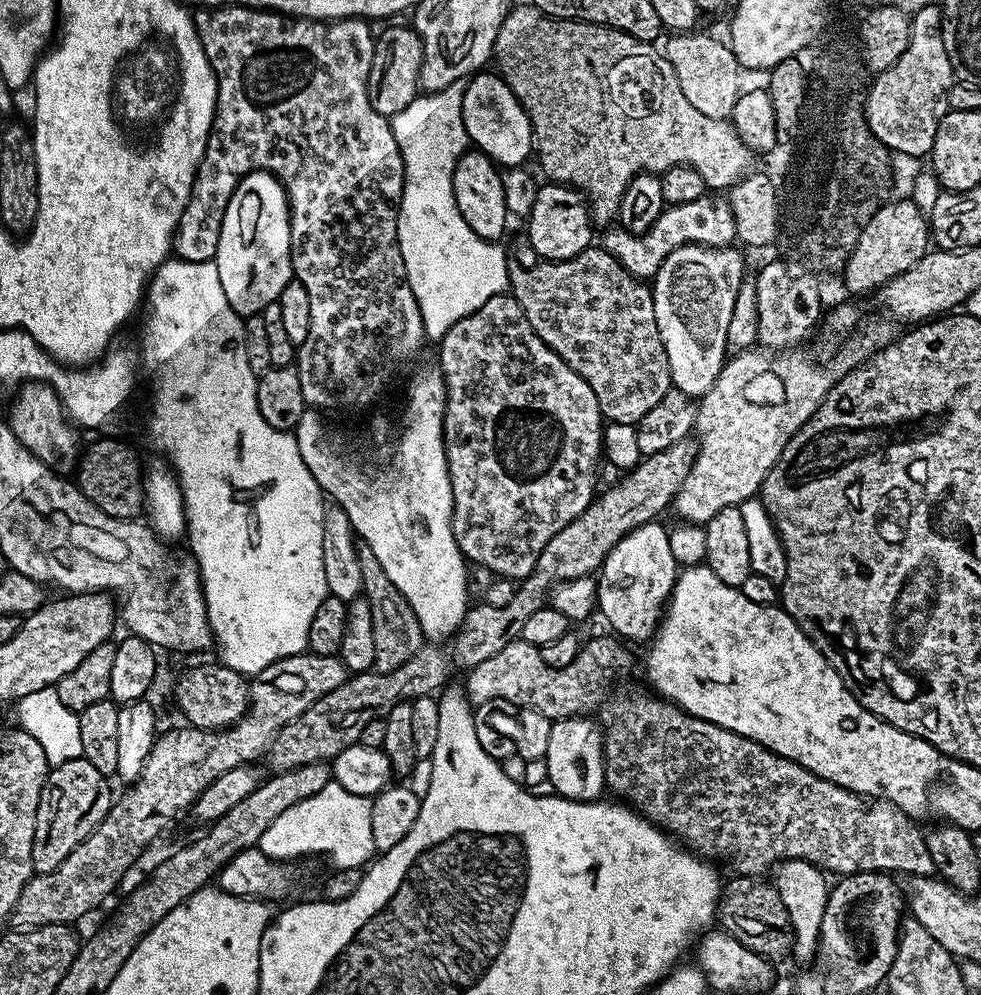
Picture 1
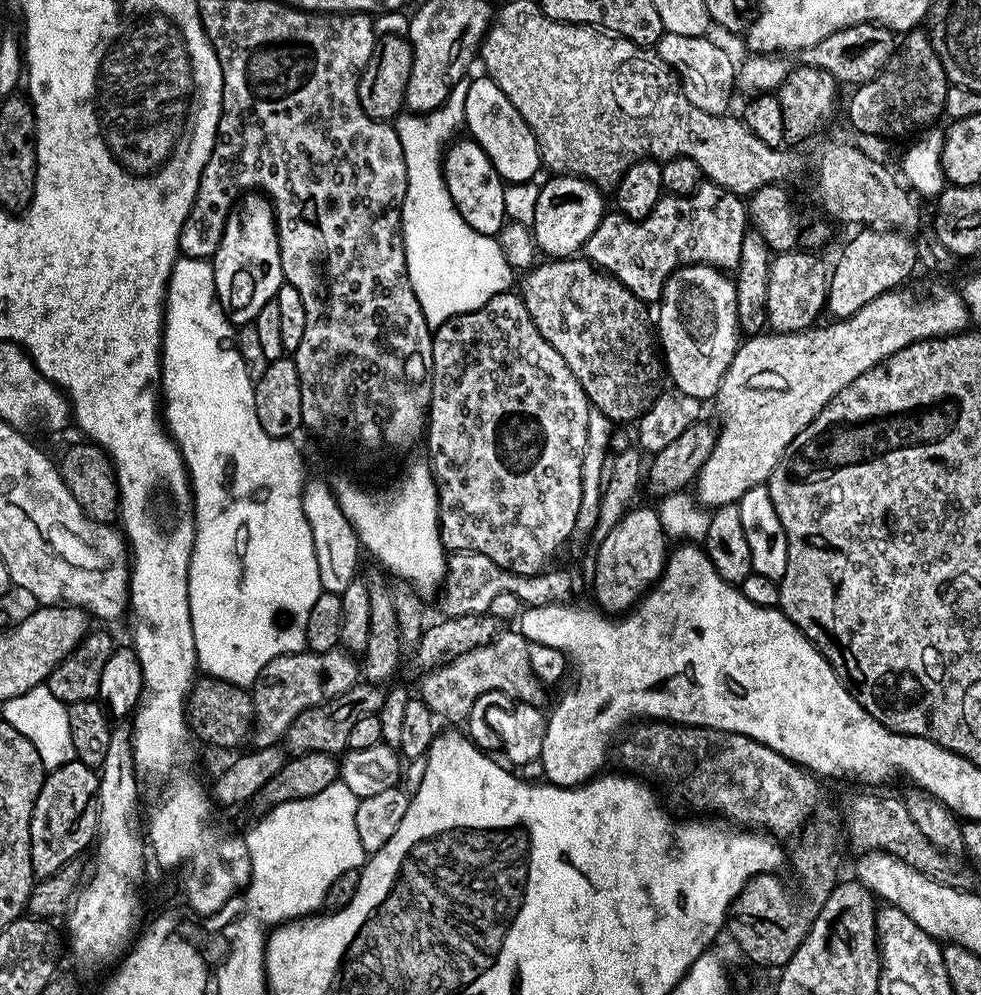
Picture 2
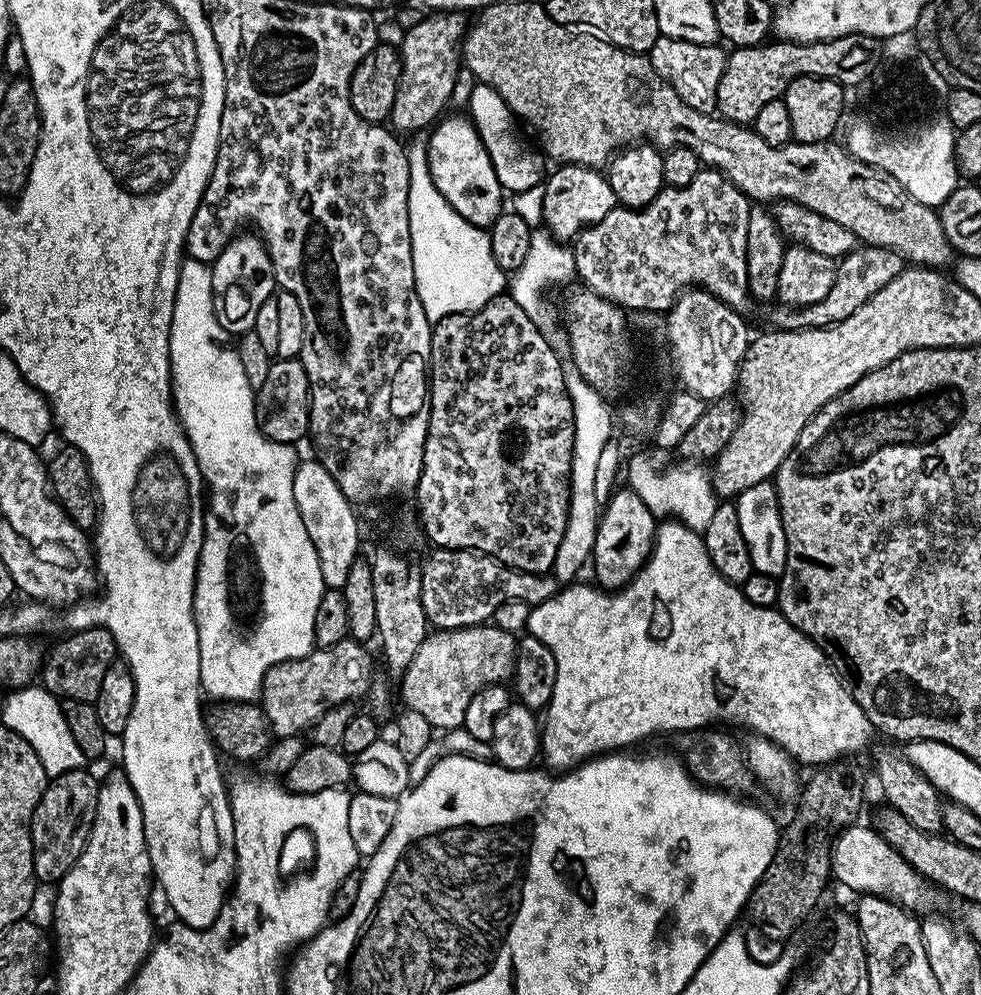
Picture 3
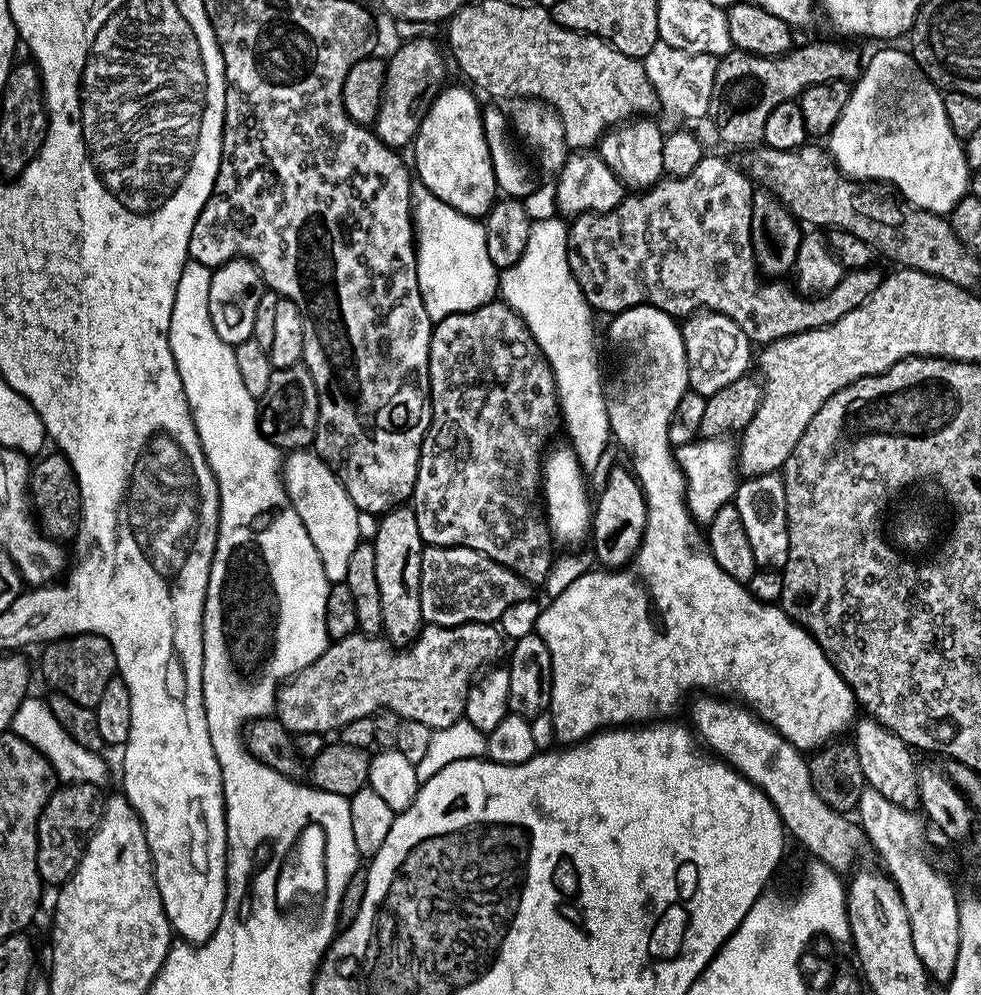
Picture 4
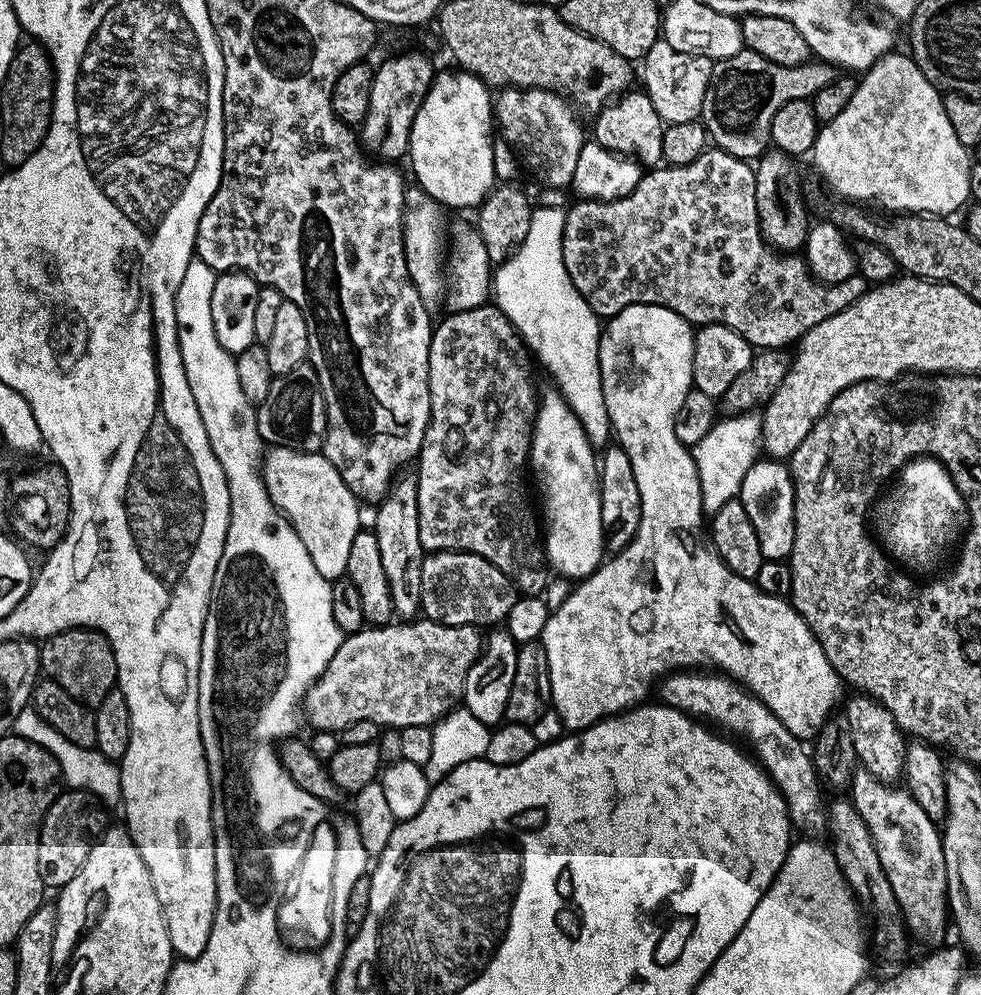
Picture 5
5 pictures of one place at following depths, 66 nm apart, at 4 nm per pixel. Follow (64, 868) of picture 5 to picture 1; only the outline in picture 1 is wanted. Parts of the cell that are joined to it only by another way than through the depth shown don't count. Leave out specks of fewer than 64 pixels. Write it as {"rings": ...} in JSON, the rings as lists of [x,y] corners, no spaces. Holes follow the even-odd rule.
{"rings":[[[83,758],[62,762],[49,771],[44,789],[40,791],[38,814],[34,826],[32,843],[32,871],[49,872],[74,851],[98,825],[104,821],[105,814],[111,810],[114,795],[108,789],[109,781],[101,772],[94,770],[90,762]]]}

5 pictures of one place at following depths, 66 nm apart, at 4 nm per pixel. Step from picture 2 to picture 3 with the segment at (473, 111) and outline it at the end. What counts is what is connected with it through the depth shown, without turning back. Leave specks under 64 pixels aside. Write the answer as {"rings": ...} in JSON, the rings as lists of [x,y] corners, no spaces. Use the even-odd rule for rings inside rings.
{"rings":[[[477,82],[472,88],[466,112],[476,128],[477,134],[482,138],[484,149],[490,154],[494,174],[498,174],[498,182],[505,193],[528,192],[531,188],[536,187],[539,189],[546,176],[546,171],[544,172],[545,161],[543,159],[540,161],[528,149],[526,141],[516,137],[518,120],[510,110],[508,103],[502,98],[502,94],[498,94],[498,90],[494,90],[490,86]]]}

